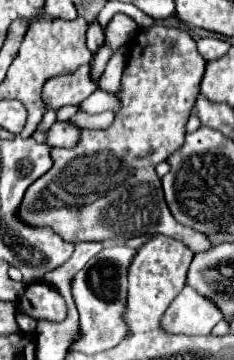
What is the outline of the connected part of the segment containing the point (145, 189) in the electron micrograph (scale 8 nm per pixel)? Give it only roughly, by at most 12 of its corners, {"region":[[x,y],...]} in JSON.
{"region":[[139,29],[107,129],[81,129],[21,219],[71,243],[161,233],[193,253],[155,165],[183,145],[207,61]]}

